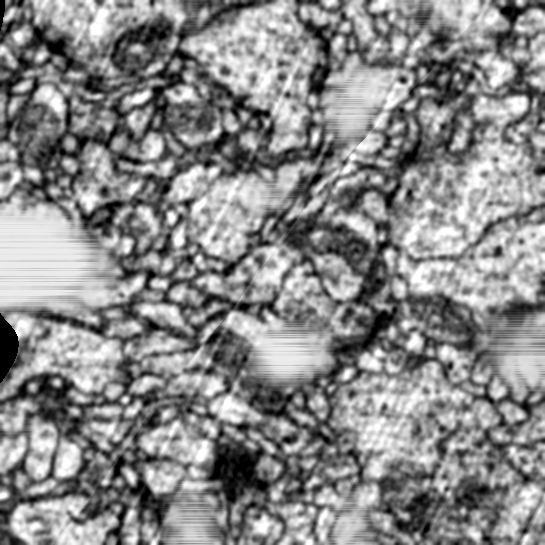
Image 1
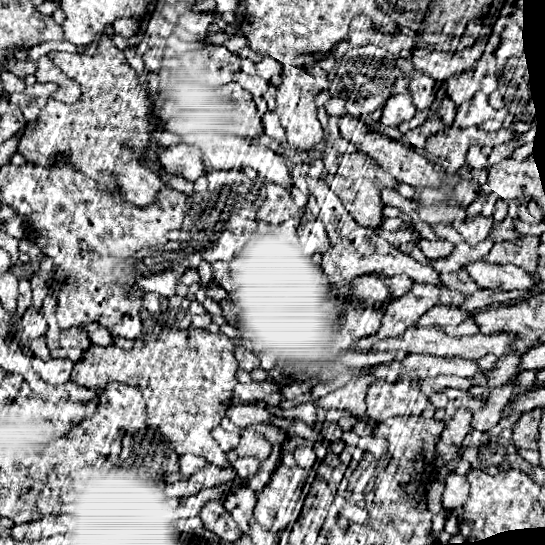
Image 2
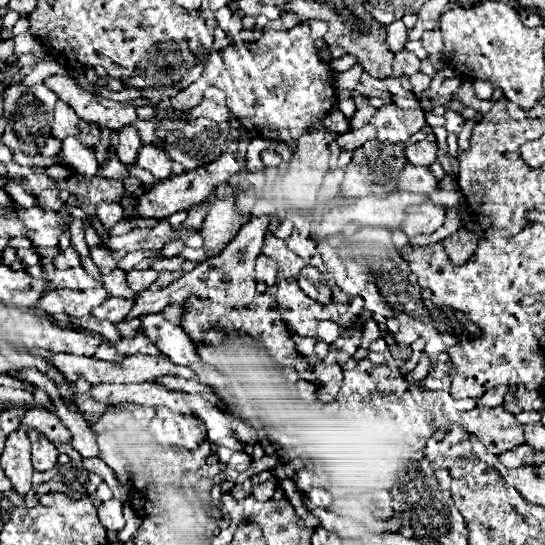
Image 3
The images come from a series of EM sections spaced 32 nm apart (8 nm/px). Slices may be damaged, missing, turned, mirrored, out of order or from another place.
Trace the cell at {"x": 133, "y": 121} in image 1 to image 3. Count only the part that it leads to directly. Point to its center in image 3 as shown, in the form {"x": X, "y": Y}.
{"x": 128, "y": 143}

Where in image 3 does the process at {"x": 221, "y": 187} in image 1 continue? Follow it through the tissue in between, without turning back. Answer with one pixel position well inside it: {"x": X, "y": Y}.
{"x": 222, "y": 223}

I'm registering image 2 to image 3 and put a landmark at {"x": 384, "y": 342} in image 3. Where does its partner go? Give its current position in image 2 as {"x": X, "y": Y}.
{"x": 191, "y": 306}

